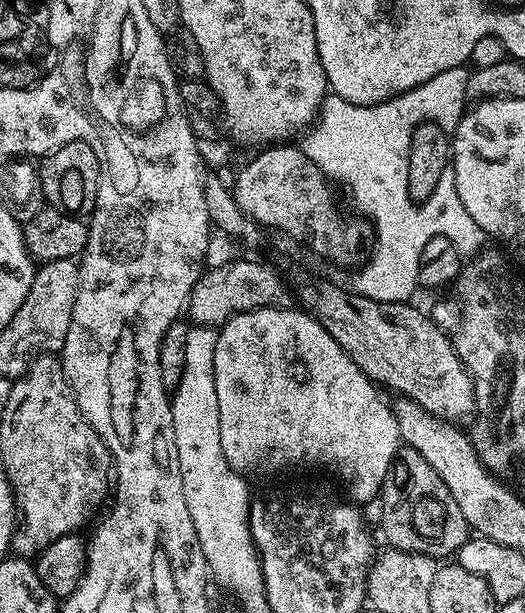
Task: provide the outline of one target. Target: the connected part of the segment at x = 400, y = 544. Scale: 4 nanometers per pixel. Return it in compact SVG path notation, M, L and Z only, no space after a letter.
M403 447L395 454L378 499L382 508L381 532L392 549L447 559L450 553L458 554L468 539L469 526L465 515L461 515L461 507L457 507L457 499L449 495L449 487L441 483L441 475L417 451Z

